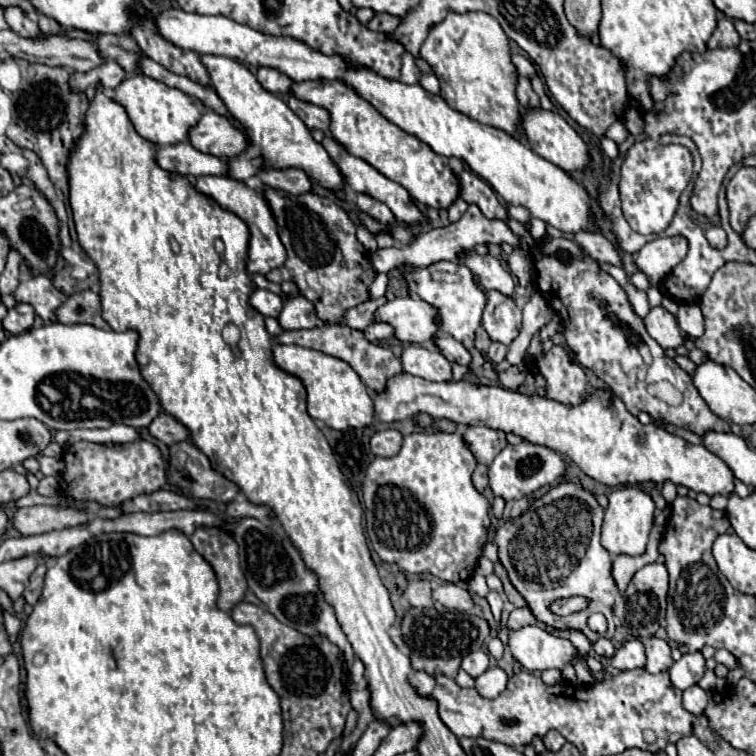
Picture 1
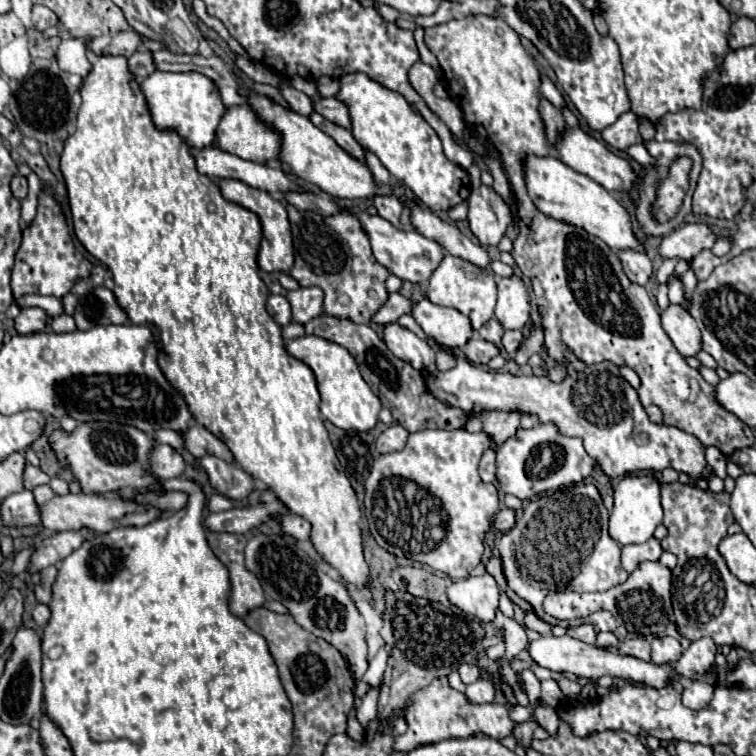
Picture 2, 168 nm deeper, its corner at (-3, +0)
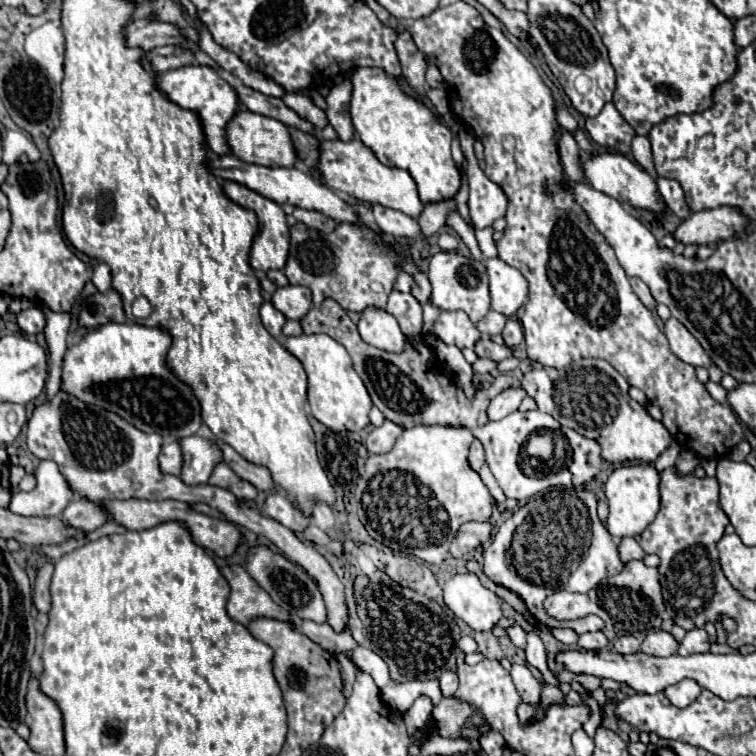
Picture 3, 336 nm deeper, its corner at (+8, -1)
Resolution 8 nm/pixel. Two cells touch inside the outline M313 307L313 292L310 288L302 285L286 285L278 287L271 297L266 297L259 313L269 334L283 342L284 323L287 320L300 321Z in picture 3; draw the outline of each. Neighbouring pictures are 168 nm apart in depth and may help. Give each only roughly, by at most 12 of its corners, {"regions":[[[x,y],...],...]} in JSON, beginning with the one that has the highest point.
{"regions":[[[302,285],[278,287],[269,297],[287,320],[300,321],[313,308]],[[266,297],[259,313],[269,334],[283,342],[287,319]]]}

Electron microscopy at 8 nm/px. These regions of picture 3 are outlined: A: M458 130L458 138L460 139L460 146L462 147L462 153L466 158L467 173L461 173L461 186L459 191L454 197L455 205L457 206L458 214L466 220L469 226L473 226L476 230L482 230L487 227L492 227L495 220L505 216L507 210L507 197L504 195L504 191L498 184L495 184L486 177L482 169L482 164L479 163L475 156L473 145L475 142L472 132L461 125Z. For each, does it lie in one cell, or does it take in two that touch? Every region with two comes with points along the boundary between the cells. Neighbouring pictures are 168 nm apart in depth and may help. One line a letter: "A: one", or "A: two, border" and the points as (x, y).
A: two, border (466, 173), (469, 188), (466, 203), (472, 225)

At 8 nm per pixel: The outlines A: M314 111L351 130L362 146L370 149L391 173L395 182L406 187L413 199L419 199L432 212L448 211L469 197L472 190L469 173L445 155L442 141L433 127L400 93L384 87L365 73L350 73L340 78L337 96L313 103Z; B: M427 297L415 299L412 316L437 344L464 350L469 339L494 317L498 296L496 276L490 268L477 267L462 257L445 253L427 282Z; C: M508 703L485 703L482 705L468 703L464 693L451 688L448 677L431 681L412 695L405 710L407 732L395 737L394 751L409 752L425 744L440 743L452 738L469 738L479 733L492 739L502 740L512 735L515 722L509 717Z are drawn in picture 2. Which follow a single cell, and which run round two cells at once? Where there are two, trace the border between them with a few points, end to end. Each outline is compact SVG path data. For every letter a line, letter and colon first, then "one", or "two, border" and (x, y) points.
A: two, border (336, 98), (346, 104), (351, 129)
B: two, border (426, 297), (437, 304), (452, 307), (464, 313), (469, 318), (470, 324), (476, 332)
C: one

